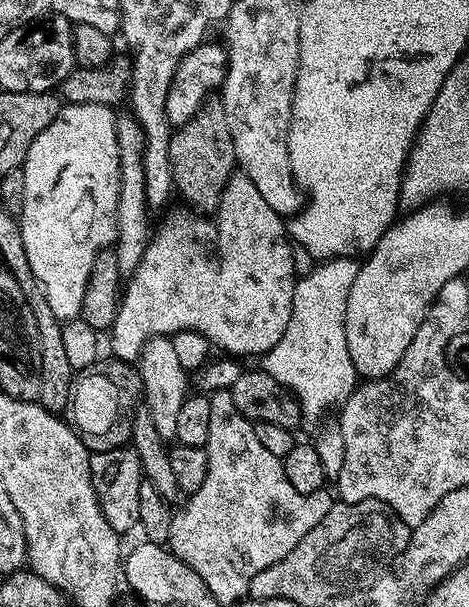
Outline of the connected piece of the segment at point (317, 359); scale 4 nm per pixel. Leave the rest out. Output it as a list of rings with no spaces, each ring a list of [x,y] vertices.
[[[357,258],[328,259],[315,265],[307,275],[295,282],[292,293],[292,313],[288,317],[288,329],[284,329],[284,337],[276,341],[272,350],[261,356],[260,367],[268,373],[268,377],[276,377],[280,385],[284,385],[298,399],[302,410],[302,422],[308,428],[317,428],[322,414],[329,407],[337,408],[345,403],[354,392],[360,376],[352,365],[352,357],[348,353],[348,337],[346,336],[346,310],[348,309],[348,293],[352,289],[352,281],[356,281],[360,263]]]

